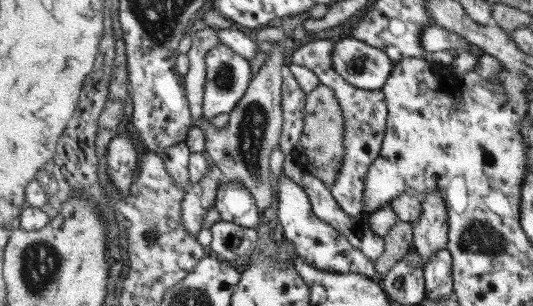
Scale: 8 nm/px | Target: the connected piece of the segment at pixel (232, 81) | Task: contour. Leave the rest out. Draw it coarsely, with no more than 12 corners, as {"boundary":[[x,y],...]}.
{"boundary":[[226,44],[207,52],[204,116],[229,114],[257,65]]}

